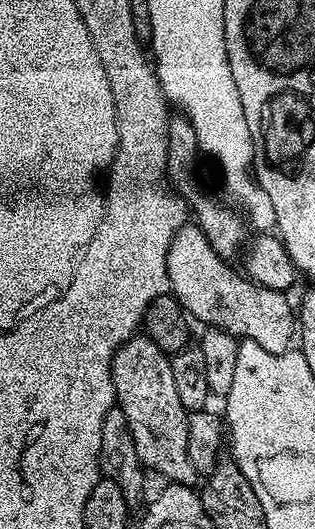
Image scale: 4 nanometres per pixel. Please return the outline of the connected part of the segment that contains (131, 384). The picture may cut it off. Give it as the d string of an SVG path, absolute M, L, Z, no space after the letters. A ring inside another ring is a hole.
M134 334L116 350L111 373L117 406L128 419L144 469L160 472L164 481L173 484L194 485L197 473L189 462L189 413L177 394L168 353L161 351L150 336Z

